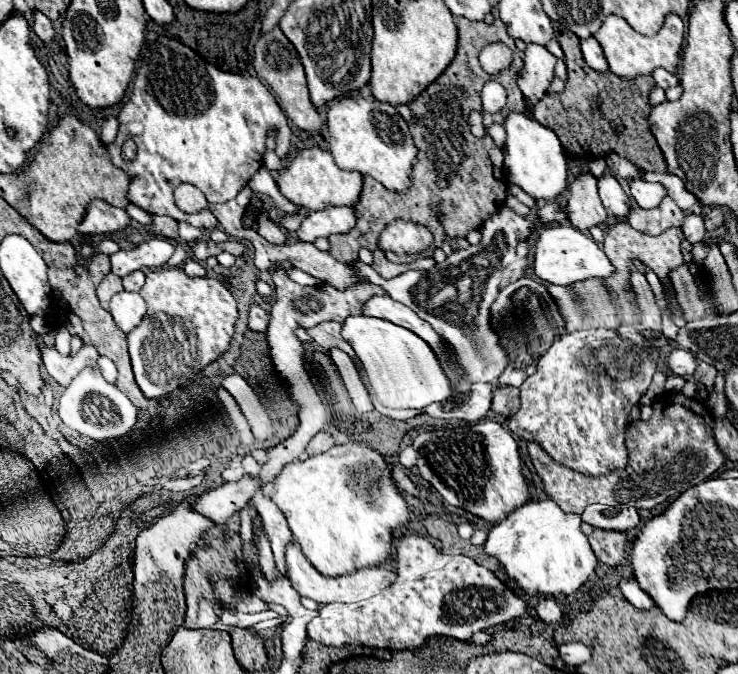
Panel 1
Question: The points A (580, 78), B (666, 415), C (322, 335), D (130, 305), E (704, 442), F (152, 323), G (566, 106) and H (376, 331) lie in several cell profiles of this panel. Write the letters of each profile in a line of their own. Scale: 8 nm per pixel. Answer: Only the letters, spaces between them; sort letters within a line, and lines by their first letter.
A G
B E
C
D
F
H

